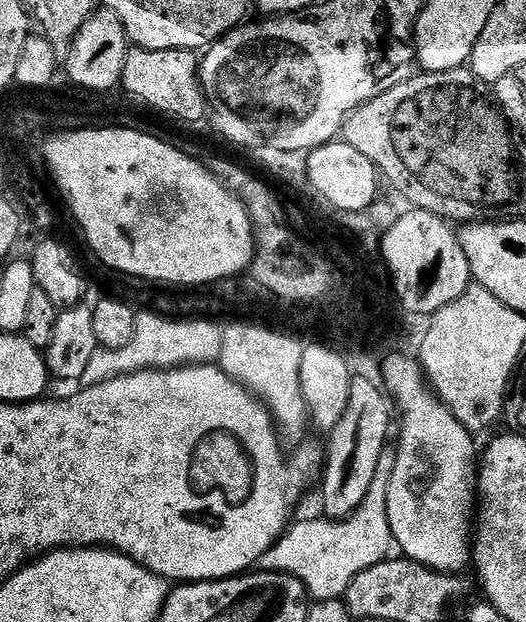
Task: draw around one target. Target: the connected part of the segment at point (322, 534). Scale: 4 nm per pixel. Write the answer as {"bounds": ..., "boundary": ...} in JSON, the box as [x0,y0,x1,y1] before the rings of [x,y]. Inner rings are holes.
{"bounds":[259,444,398,601],"boundary":[[[386,444],[379,455],[378,468],[371,481],[370,492],[363,504],[345,519],[305,519],[294,522],[289,530],[273,544],[259,561],[260,570],[287,571],[305,584],[310,598],[315,601],[342,598],[351,581],[365,569],[377,565],[390,556],[393,549],[390,521],[387,515],[387,491],[398,460],[394,444]]]}

